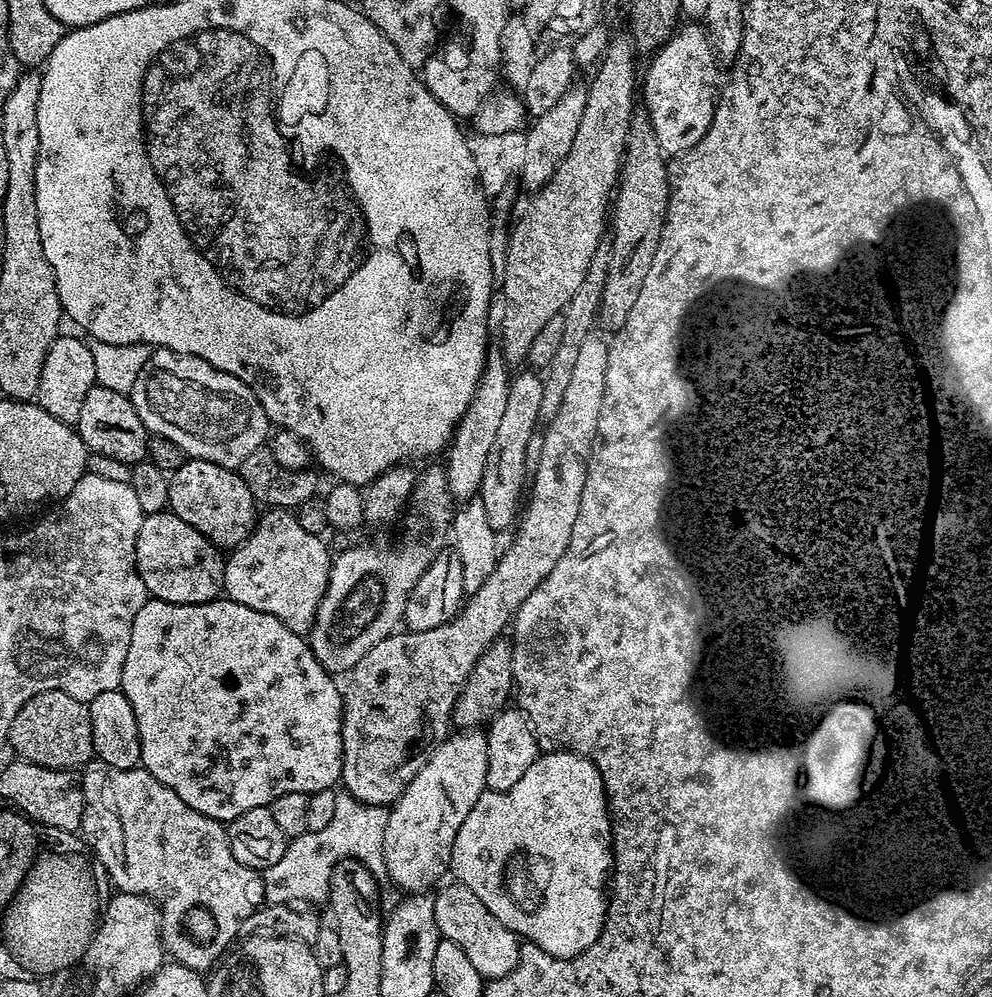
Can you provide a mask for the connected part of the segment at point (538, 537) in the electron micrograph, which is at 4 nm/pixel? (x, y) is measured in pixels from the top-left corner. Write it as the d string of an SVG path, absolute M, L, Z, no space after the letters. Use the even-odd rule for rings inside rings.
M595 330L589 334L589 338L585 339L582 350L579 351L578 362L575 363L571 383L567 386L565 401L559 407L558 414L556 414L554 420L547 423L547 426L544 428L545 442L543 443L542 462L539 463L537 472L530 480L530 497L527 499L526 505L522 510L522 517L518 524L518 529L520 528L520 530L517 532L516 537L513 538L512 545L509 548L507 545L501 551L500 562L494 570L494 574L480 587L478 592L471 593L467 597L466 603L450 622L446 622L442 626L434 626L434 630L418 630L417 632L397 630L392 635L382 638L382 642L378 642L378 646L370 646L370 650L366 650L366 654L352 668L350 673L352 685L346 688L346 691L343 693L344 726L342 728L342 774L340 775L340 779L343 789L347 794L360 800L362 803L392 806L403 795L408 784L418 775L420 768L424 765L425 757L423 755L419 756L419 752L423 748L425 750L435 748L437 744L449 735L450 725L452 724L452 711L455 708L456 700L459 698L460 691L463 690L464 683L467 682L468 675L474 670L474 666L480 656L483 655L492 643L501 639L503 632L500 631L507 624L509 627L513 623L516 612L522 606L522 602L526 602L526 598L530 598L530 594L534 594L534 590L544 581L546 574L550 574L550 570L554 570L554 566L558 566L562 554L566 554L566 550L570 546L570 534L574 534L574 522L578 522L578 510L582 502L582 490L588 477L588 461L598 443L598 437L600 435L598 422L602 418L602 404L606 398L608 350L610 347L609 341L607 339L604 341L603 334L605 335L603 331Z

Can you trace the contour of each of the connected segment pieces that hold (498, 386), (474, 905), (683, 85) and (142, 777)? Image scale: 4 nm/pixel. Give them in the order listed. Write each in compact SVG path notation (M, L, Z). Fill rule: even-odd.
M496 346L489 347L482 378L475 388L474 398L471 399L466 414L460 419L460 424L453 433L446 454L448 464L445 463L444 469L447 474L447 485L450 486L454 500L467 502L479 495L482 478L485 476L486 461L506 410L512 380L510 372L510 365L506 363L502 350Z
M459 882L451 883L445 883L439 889L441 892L434 896L434 918L438 921L441 937L454 942L454 946L459 946L485 981L497 980L510 974L510 970L518 966L520 957L521 941L516 933L502 926L502 922L498 922L498 918L494 918L494 914L490 914L490 910L482 906L482 898L478 898L478 894L470 890L470 886Z
M694 22L686 25L673 31L663 47L657 49L642 80L643 105L645 102L655 137L668 156L692 149L708 133L718 103L718 58L711 40L701 25Z
M144 767L119 768L118 774L111 779L110 790L116 796L116 806L120 808L120 815L123 816L124 837L128 836L128 880L132 880L132 884L128 884L128 888L136 888L134 894L148 897L159 907L160 941L164 944L165 953L175 963L190 966L195 972L201 974L207 973L233 947L234 941L240 936L242 922L246 918L250 918L253 911L265 903L263 875L257 869L247 868L245 864L238 862L238 858L234 858L228 841L228 829L221 821L206 818L202 814L198 814L198 810L186 806L186 802L182 802L182 798L178 798L178 794L174 794L174 790L170 790L170 786L162 786L162 782L158 782L158 778L154 778L154 774L147 772ZM160 820L164 820L164 848L160 848ZM140 828L156 828L156 836L152 836L152 840L156 840L156 844L144 844L144 840L140 840L140 836L132 836L132 832L140 832ZM156 852L164 852L164 864L160 864L160 856L156 856Z

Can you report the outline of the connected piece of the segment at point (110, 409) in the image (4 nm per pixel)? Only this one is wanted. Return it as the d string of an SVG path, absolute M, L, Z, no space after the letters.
M101 384L92 388L82 401L82 411L78 413L78 422L74 427L89 453L97 452L106 458L118 458L118 462L129 466L147 457L150 439L148 427L142 418L138 418L138 410L134 410L131 399L118 390L110 390Z

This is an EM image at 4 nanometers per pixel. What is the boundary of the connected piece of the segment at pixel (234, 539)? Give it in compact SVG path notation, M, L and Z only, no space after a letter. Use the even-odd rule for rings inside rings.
M188 458L180 469L171 473L168 485L170 486L168 495L170 511L178 518L182 518L182 522L190 522L194 530L201 532L208 541L221 550L237 548L256 526L258 505L256 499L250 494L250 490L246 490L246 482L242 482L239 471L223 468L209 460Z

